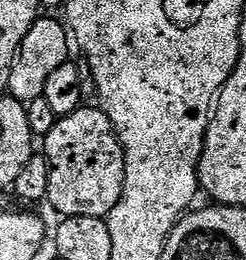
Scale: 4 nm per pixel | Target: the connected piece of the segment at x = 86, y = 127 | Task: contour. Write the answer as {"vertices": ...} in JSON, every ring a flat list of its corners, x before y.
{"vertices":[[83,107,67,117,59,117,58,122,48,131,44,139,44,156,50,165,48,175,48,195,46,201,56,212,62,213,63,218,68,217,100,217,107,218,120,203,120,195,124,191,126,182,126,156,122,144,114,133,108,115,101,107]]}

